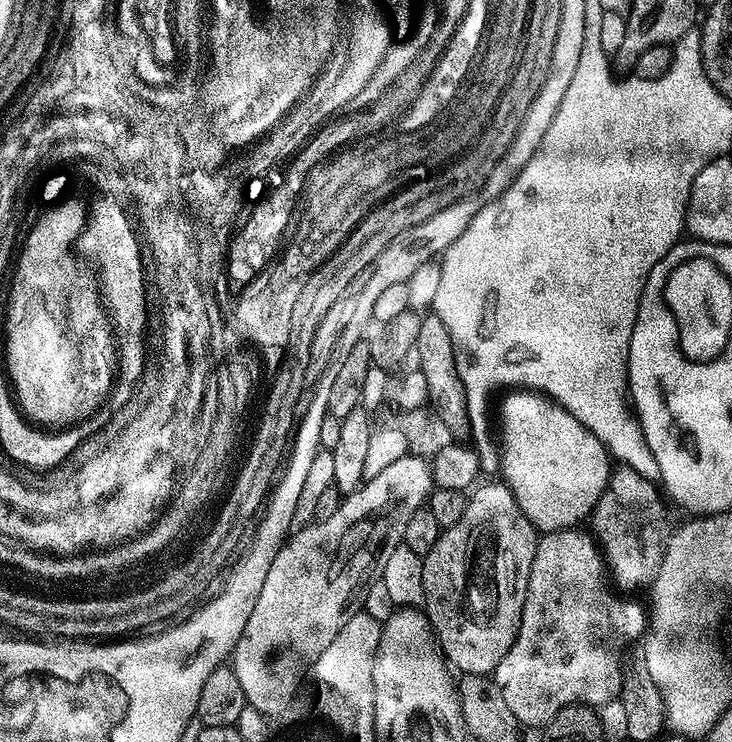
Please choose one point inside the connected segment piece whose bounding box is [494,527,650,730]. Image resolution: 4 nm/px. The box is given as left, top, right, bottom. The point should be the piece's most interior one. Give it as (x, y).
(567, 651)

